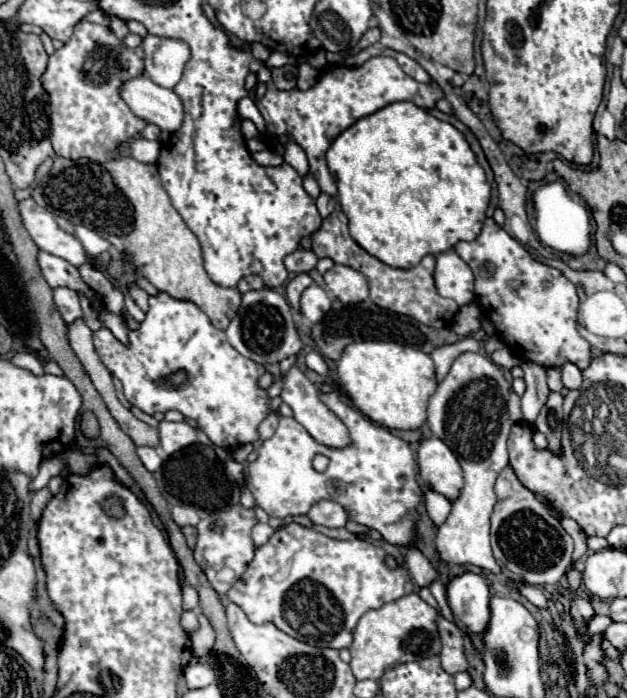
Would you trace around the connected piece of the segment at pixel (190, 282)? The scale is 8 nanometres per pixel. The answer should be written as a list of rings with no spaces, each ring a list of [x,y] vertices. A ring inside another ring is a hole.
[[[55,156],[51,172],[37,182],[37,188],[33,186],[33,200],[51,214],[83,224],[107,238],[115,250],[131,258],[135,270],[157,286],[159,292],[197,304],[215,328],[225,330],[237,314],[241,292],[223,288],[207,276],[199,240],[171,206],[155,164],[143,164],[135,158],[97,164],[87,158],[65,160]]]

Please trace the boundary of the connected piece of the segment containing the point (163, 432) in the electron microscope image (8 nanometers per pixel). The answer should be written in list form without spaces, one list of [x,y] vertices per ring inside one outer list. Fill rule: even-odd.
[[[185,420],[183,422],[159,422],[159,436],[161,436],[161,448],[167,454],[173,454],[189,444],[197,442],[197,432],[193,426],[189,426]]]

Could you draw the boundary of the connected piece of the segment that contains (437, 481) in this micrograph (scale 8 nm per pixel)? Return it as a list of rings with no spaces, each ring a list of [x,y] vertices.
[[[435,436],[423,438],[417,450],[417,464],[419,476],[425,482],[425,490],[435,490],[451,502],[457,500],[463,488],[463,472],[443,440]]]

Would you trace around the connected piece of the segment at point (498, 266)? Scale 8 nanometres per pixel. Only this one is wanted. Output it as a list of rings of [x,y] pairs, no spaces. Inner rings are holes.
[[[493,218],[485,220],[475,240],[459,242],[453,250],[473,270],[477,302],[515,356],[545,368],[563,366],[565,362],[575,364],[579,370],[589,366],[591,346],[577,332],[577,290],[557,268],[533,260]],[[509,280],[519,280],[521,286],[511,290]]]

